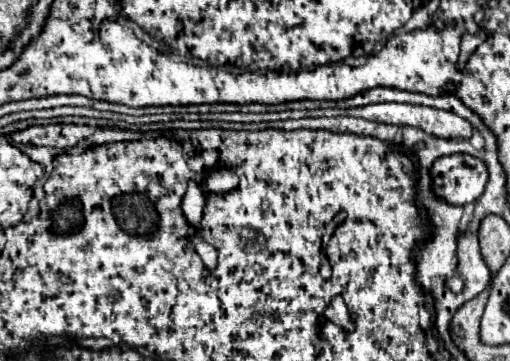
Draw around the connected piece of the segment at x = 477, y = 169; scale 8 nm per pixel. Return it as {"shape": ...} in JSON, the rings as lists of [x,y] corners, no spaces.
{"shape":[[[470,154],[442,156],[432,166],[432,188],[450,204],[470,204],[478,200],[486,188],[486,164]]]}

